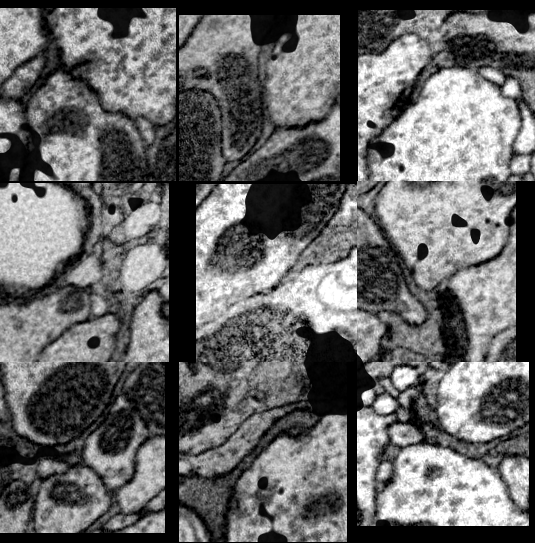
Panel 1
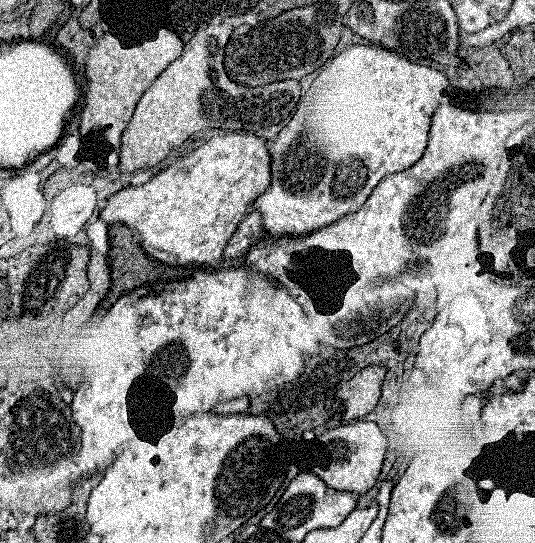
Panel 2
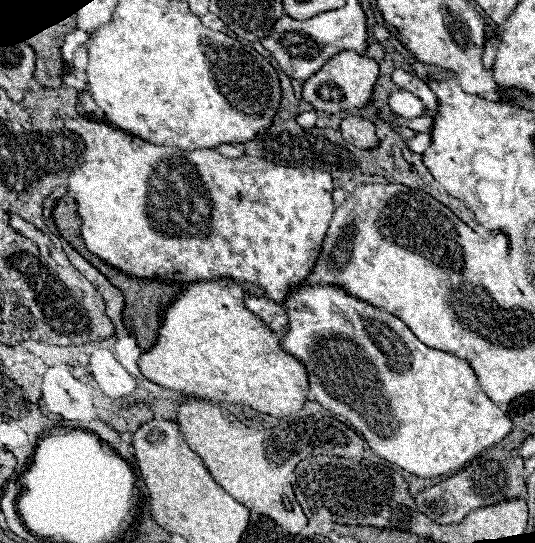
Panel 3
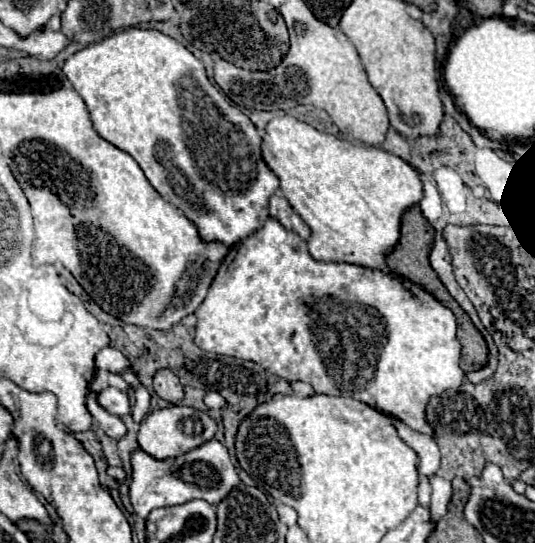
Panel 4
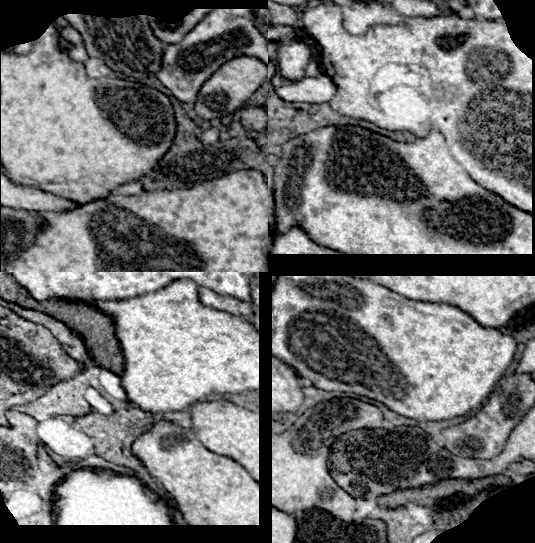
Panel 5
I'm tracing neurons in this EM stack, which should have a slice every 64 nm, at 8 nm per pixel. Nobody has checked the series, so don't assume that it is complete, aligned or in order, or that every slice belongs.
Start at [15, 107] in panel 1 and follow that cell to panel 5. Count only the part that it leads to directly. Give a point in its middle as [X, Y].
[430, 362]

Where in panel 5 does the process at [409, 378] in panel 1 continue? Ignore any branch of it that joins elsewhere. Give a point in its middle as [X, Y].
[292, 58]

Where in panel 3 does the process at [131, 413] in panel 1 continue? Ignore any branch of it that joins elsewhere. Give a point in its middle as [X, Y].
[300, 47]

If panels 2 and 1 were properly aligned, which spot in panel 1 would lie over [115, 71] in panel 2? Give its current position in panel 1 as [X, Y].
[14, 328]

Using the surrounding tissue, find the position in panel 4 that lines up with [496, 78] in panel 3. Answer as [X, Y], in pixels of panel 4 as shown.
[17, 409]

